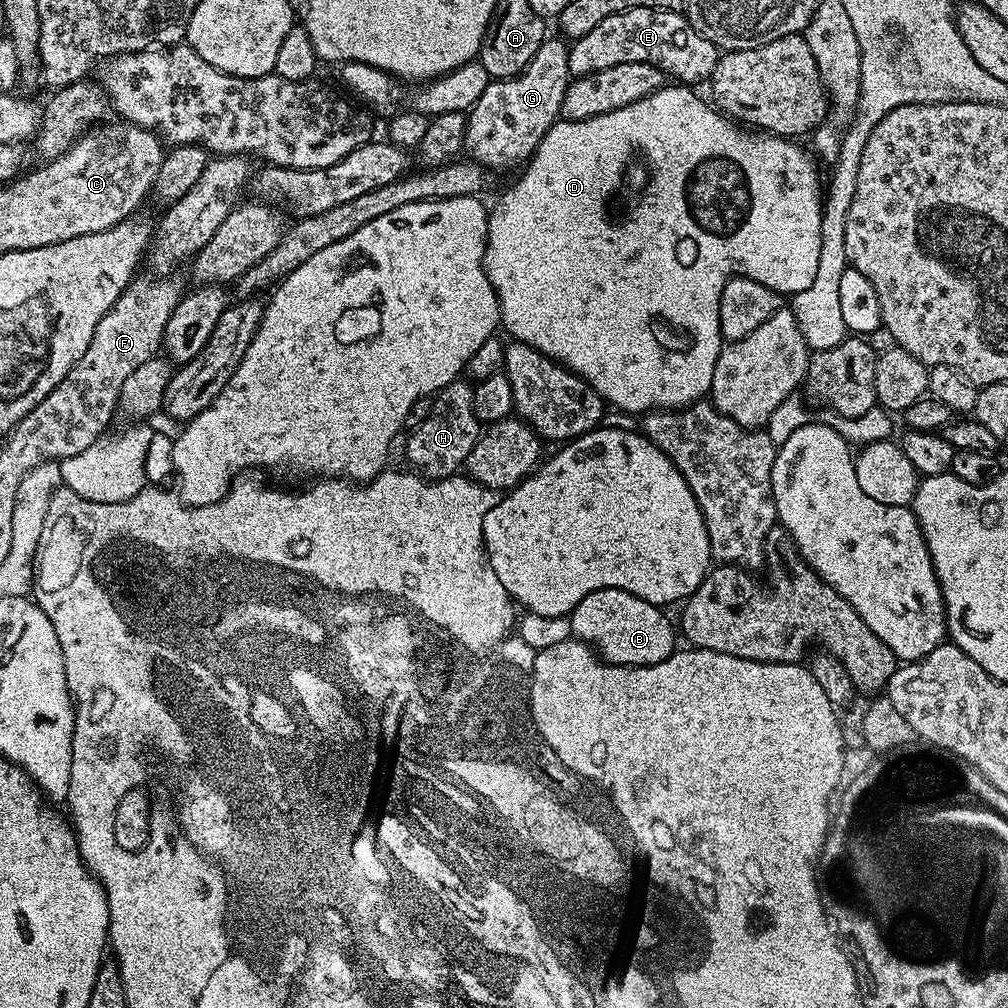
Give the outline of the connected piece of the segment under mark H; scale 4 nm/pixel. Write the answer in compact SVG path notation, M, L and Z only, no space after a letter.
M464 378L450 382L442 391L435 393L426 420L407 433L408 460L421 477L429 481L446 480L465 467L470 450L474 450L482 431L480 420L472 409L472 389L473 385Z

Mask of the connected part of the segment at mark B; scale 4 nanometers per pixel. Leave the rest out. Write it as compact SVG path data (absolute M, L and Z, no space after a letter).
M613 588L594 590L594 594L586 594L586 598L582 598L582 602L578 602L578 606L574 606L574 610L570 614L571 635L581 644L587 644L605 664L624 664L626 667L657 664L672 655L677 647L676 636L678 640L677 629L674 627L673 621L672 624L668 621L668 616L664 612L667 611L663 607L646 602L626 590L614 590Z

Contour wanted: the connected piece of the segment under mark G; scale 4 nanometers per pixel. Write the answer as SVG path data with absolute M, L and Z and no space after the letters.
M545 39L538 54L534 54L532 61L517 76L512 76L508 80L492 80L485 83L482 98L478 98L476 103L471 105L470 111L467 113L468 125L466 126L463 151L469 152L467 155L475 163L481 164L485 170L512 168L515 164L523 165L531 160L532 153L536 151L542 138L550 130L550 126L560 119L562 98L570 83L568 75L569 45L563 39L555 39Z

